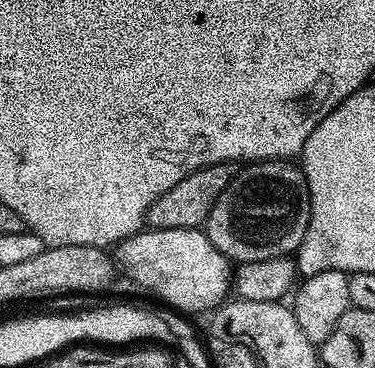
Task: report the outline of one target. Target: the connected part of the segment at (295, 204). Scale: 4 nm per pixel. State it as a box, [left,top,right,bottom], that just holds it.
[206,159,310,265]

